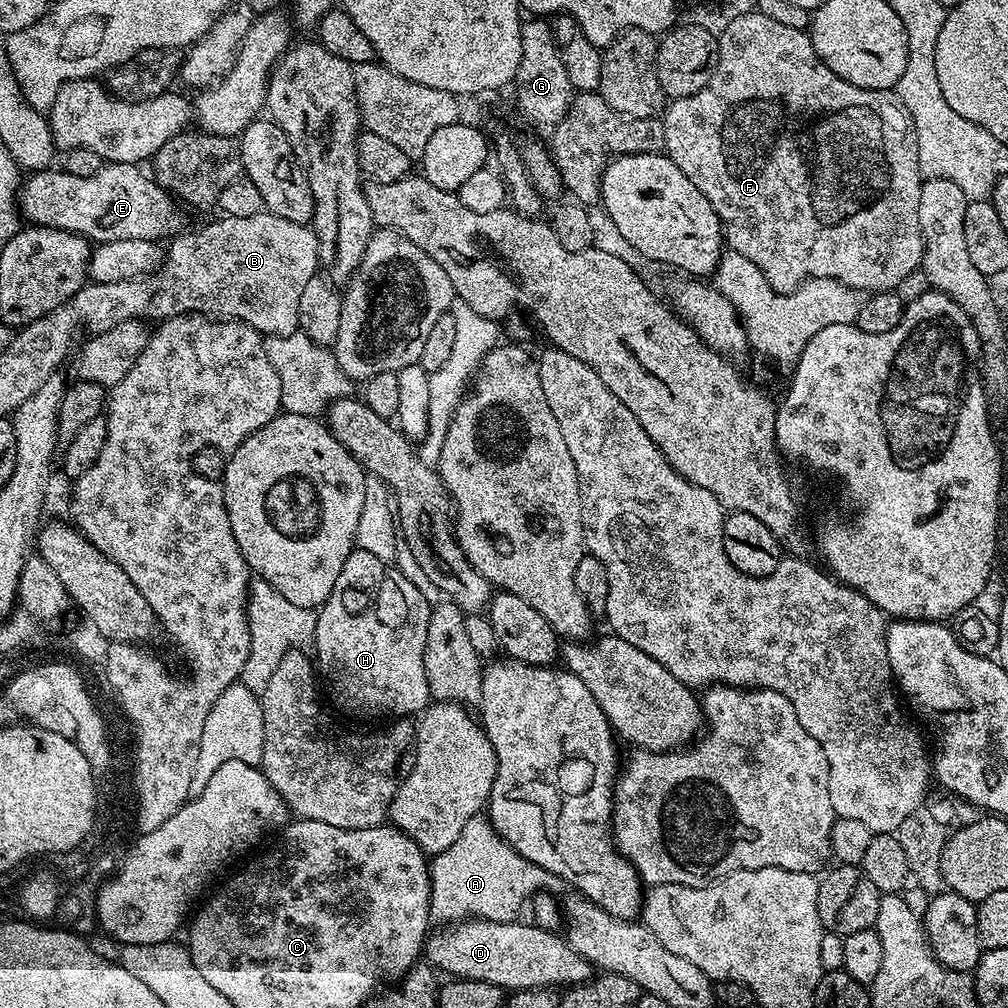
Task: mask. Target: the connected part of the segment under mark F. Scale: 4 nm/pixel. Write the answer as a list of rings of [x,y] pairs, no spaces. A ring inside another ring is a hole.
[[[753,10],[744,13],[741,16],[734,17],[727,21],[728,25],[724,28],[724,33],[719,33],[720,49],[718,50],[717,66],[713,71],[713,76],[710,78],[708,84],[704,89],[698,90],[693,96],[673,99],[671,103],[665,107],[662,113],[664,121],[664,129],[666,130],[666,138],[664,139],[664,152],[674,162],[674,166],[678,166],[678,170],[682,170],[682,174],[686,174],[686,178],[690,178],[690,182],[694,182],[694,186],[698,186],[698,190],[702,190],[702,194],[706,194],[706,198],[710,198],[710,206],[714,206],[714,210],[718,214],[720,224],[724,227],[724,238],[727,247],[731,251],[742,254],[742,258],[748,258],[750,262],[754,262],[754,266],[758,266],[758,270],[764,272],[766,282],[773,290],[781,294],[796,291],[801,284],[806,280],[819,278],[822,280],[834,280],[839,284],[849,284],[852,288],[857,290],[865,290],[869,293],[886,292],[889,290],[899,289],[900,283],[911,274],[912,271],[921,267],[924,259],[924,236],[920,232],[920,223],[918,222],[918,202],[920,201],[920,186],[922,177],[920,175],[920,142],[917,138],[917,132],[912,125],[912,119],[908,117],[908,112],[905,106],[899,100],[899,96],[888,89],[886,91],[870,91],[867,88],[859,88],[850,82],[846,82],[842,78],[838,78],[838,74],[834,74],[824,60],[814,50],[812,45],[812,37],[805,30],[794,30],[794,26],[782,26],[782,22],[774,22],[774,18],[766,18],[766,14],[762,14],[759,10]],[[804,117],[814,119],[814,122],[804,128]]]

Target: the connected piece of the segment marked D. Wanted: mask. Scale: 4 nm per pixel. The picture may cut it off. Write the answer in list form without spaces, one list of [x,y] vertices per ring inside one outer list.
[[[464,918],[449,923],[441,932],[433,931],[426,941],[426,960],[441,973],[449,972],[449,977],[461,980],[481,980],[492,983],[505,990],[523,990],[525,988],[547,988],[564,990],[569,986],[589,983],[593,979],[592,964],[582,954],[578,954],[568,944],[563,935],[549,930],[539,923],[520,924],[521,922],[490,922],[479,918]]]

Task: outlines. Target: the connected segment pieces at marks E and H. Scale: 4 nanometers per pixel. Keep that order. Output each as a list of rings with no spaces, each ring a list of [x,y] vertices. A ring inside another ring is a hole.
[[[108,162],[102,170],[98,170],[98,174],[90,174],[90,178],[78,178],[78,174],[63,170],[36,170],[29,175],[32,176],[29,180],[27,177],[23,181],[18,193],[18,207],[29,225],[66,230],[85,236],[96,244],[126,238],[164,242],[181,235],[186,228],[185,209],[178,203],[177,197],[142,169],[135,164]]]
[[[353,549],[347,556],[346,565],[342,566],[342,571],[338,574],[338,579],[334,584],[334,590],[331,591],[330,598],[324,605],[321,605],[317,613],[316,632],[313,636],[316,652],[314,651],[314,660],[321,674],[326,680],[328,690],[335,704],[342,710],[352,714],[362,716],[380,716],[382,714],[394,714],[396,718],[412,718],[424,711],[430,703],[428,694],[428,683],[426,682],[426,670],[424,669],[424,651],[426,650],[426,630],[430,622],[430,614],[433,605],[422,598],[422,594],[405,576],[398,571],[392,564],[382,562],[380,558],[375,558],[374,554],[369,554],[360,549]]]

